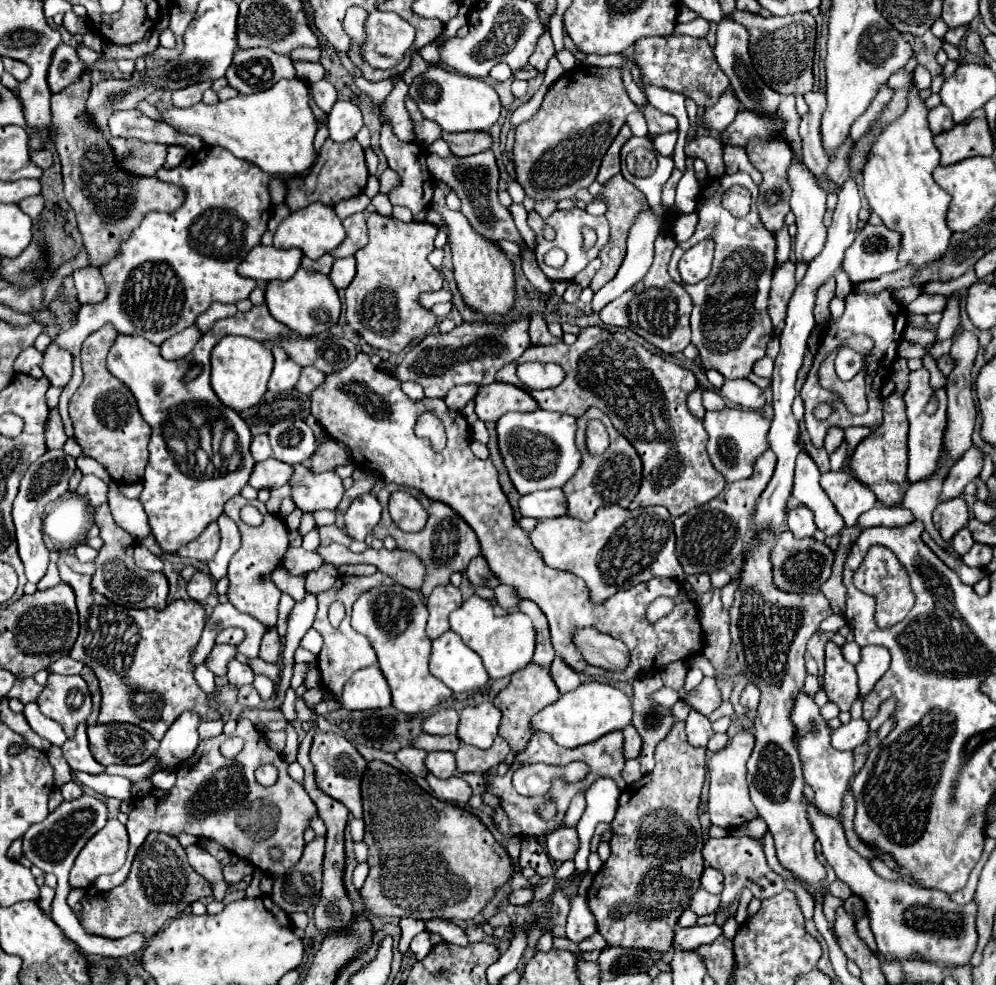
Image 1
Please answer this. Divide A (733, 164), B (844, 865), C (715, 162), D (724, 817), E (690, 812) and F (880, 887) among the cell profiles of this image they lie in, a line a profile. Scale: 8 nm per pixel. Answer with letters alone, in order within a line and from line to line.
A
B F
C
D
E

